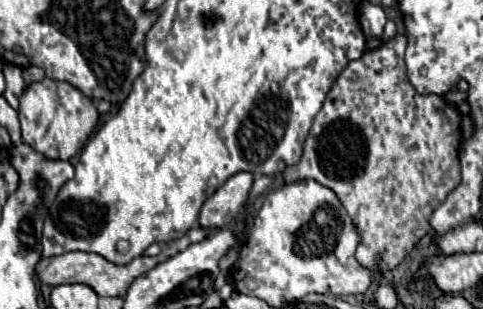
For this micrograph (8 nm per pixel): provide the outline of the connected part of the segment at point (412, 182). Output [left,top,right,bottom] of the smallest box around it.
[283,34,461,274]

